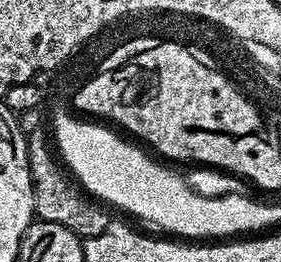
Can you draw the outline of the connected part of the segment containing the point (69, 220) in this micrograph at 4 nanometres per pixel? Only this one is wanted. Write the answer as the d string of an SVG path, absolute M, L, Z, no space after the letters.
M37 131L27 136L27 157L29 158L29 174L33 182L36 217L57 222L57 226L65 226L73 230L73 234L77 234L80 238L90 238L101 234L109 227L109 219L107 220L106 214L101 210L103 208L90 195L80 191L71 180L72 185L67 181L68 173L61 167L52 145L50 143L47 145L43 141L43 135L42 131Z

